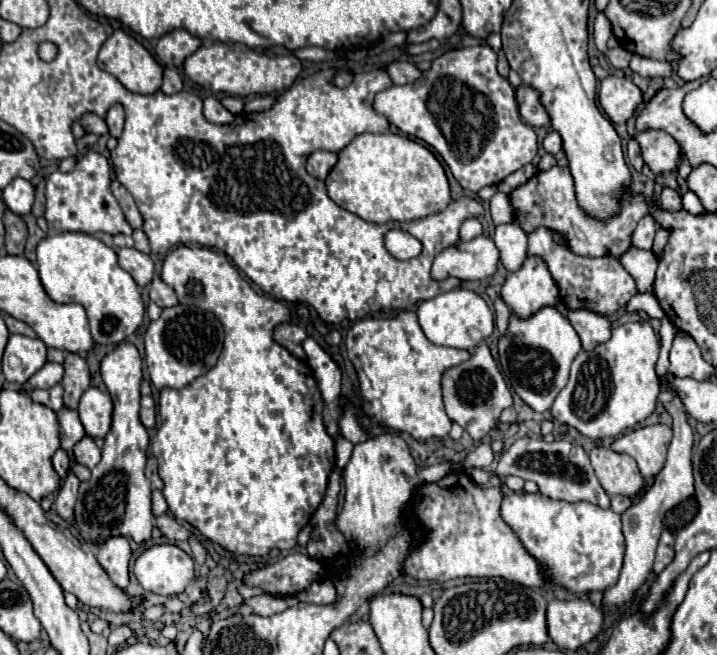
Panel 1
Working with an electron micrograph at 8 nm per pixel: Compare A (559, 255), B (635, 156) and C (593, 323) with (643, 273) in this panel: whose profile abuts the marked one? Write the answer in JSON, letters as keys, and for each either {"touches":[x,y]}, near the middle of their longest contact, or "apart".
{"A":{"touches":[628,273]},"B":"apart","C":"apart"}

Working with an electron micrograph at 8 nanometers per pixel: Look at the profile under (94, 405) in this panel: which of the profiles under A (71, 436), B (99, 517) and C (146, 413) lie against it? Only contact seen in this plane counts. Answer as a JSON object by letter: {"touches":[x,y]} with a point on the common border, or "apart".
{"A":{"touches":[81,422]},"B":{"touches":[112,413]},"C":"apart"}

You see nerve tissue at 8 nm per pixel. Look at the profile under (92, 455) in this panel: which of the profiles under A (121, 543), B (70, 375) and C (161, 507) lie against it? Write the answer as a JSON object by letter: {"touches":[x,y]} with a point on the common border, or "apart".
{"A":"apart","B":"apart","C":"apart"}

